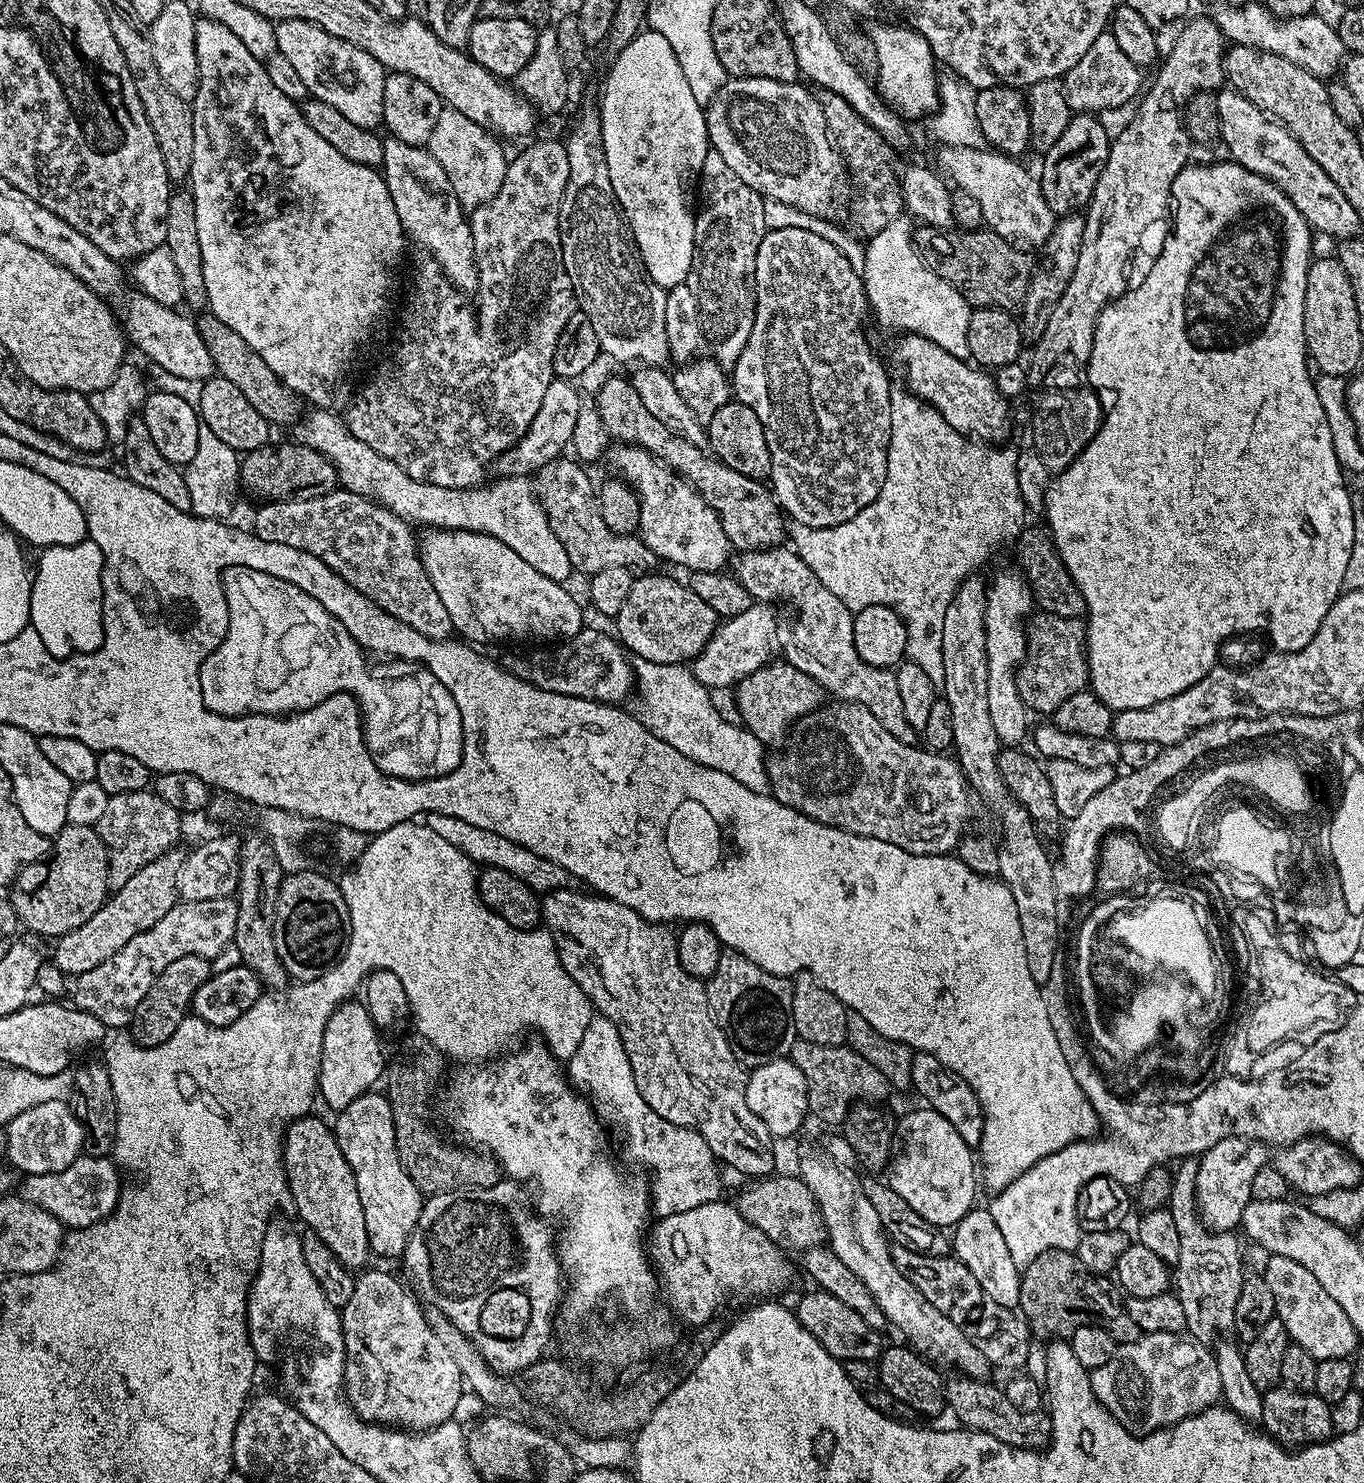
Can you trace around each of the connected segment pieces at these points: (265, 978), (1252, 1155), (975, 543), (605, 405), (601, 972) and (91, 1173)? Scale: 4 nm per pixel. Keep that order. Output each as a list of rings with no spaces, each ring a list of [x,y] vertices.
[[[261,834],[244,836],[240,841],[240,877],[234,899],[237,904],[237,930],[234,943],[241,951],[241,965],[248,967],[261,985],[276,990],[279,984],[287,985],[290,977],[282,958],[278,958],[278,946],[274,946],[274,918],[278,906],[278,890],[286,873],[279,865],[278,857],[267,837]]]
[[[1227,1136],[1202,1153],[1197,1174],[1196,1207],[1205,1227],[1214,1232],[1231,1233],[1239,1225],[1246,1206],[1253,1200],[1250,1182],[1254,1182],[1254,1174],[1269,1163],[1268,1152],[1269,1145],[1263,1142],[1253,1142],[1245,1136]]]
[[[896,390],[893,391],[890,398],[888,465],[886,466],[886,478],[882,482],[882,490],[878,494],[878,498],[874,502],[870,502],[870,506],[866,506],[858,514],[854,514],[854,518],[850,518],[838,526],[811,528],[805,524],[793,523],[790,528],[790,544],[796,555],[802,558],[802,562],[806,562],[806,566],[810,566],[810,570],[818,578],[818,582],[822,586],[826,586],[826,590],[830,590],[830,594],[834,594],[834,598],[838,598],[838,602],[842,602],[842,606],[846,606],[852,613],[861,612],[866,610],[866,606],[874,606],[875,604],[887,604],[889,608],[893,608],[904,620],[908,631],[907,659],[920,666],[930,678],[934,688],[940,690],[944,686],[942,621],[946,618],[946,610],[950,606],[954,594],[960,589],[961,582],[967,580],[975,569],[972,567],[982,563],[1003,540],[1009,539],[1008,541],[1011,541],[1024,531],[1026,527],[1024,514],[1026,515],[1026,507],[1018,486],[1016,462],[1010,456],[1008,460],[1008,452],[1004,446],[985,446],[983,443],[958,434],[958,430],[954,430],[954,426],[950,426],[950,422],[946,422],[946,418],[942,414],[938,414],[938,410],[934,410],[932,405],[925,404],[923,400],[919,400],[907,391]]]
[[[610,377],[597,390],[594,407],[609,437],[616,436],[612,438],[645,448],[652,457],[672,471],[679,472],[689,484],[696,487],[700,497],[718,514],[722,530],[732,543],[733,549],[754,552],[758,548],[774,548],[785,543],[786,516],[776,503],[776,497],[770,491],[769,485],[754,478],[746,478],[746,474],[738,474],[738,470],[730,470],[730,466],[726,466],[707,451],[699,449],[677,433],[672,433],[666,426],[662,426],[662,423],[646,410],[631,379]]]
[[[572,886],[549,891],[542,900],[542,924],[554,938],[554,946],[558,950],[558,958],[562,962],[566,974],[580,987],[582,994],[586,994],[586,998],[592,1001],[593,1009],[599,1015],[609,1019],[618,1028],[618,1034],[622,1038],[622,1046],[626,1046],[626,1058],[630,1058],[630,1070],[634,1070],[634,1082],[638,1082],[638,1090],[642,1094],[642,1098],[646,1098],[650,1110],[654,1110],[654,1114],[666,1118],[666,1122],[674,1122],[678,1126],[686,1126],[694,1129],[698,1134],[702,1134],[702,1138],[706,1138],[710,1150],[716,1155],[716,1159],[721,1165],[729,1164],[737,1167],[748,1178],[767,1178],[773,1175],[775,1168],[772,1167],[776,1164],[776,1156],[772,1153],[772,1148],[768,1143],[773,1143],[774,1137],[768,1132],[762,1119],[758,1118],[758,1115],[754,1114],[747,1105],[746,1088],[749,1073],[744,1065],[738,1062],[738,1058],[734,1058],[728,1045],[728,1037],[716,1025],[716,1019],[712,1017],[705,981],[699,976],[691,976],[686,974],[686,970],[682,970],[682,966],[678,962],[676,936],[672,932],[673,929],[663,924],[652,924],[649,920],[644,920],[637,912],[622,906],[617,900],[584,892],[575,892]]]
[[[81,1154],[72,1165],[58,1173],[25,1175],[18,1189],[20,1199],[54,1214],[65,1229],[94,1226],[116,1209],[120,1200],[122,1172],[108,1156]]]

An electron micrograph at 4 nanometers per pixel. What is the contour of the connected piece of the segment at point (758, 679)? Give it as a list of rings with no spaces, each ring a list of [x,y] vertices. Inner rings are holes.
[[[787,662],[776,663],[763,664],[761,668],[754,670],[754,674],[742,678],[734,688],[741,725],[765,746],[783,745],[790,726],[804,718],[807,712],[815,713],[826,700],[824,687],[814,678],[802,674],[802,670]]]

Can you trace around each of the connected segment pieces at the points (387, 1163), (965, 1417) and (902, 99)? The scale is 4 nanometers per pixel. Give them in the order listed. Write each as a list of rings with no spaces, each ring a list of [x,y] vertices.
[[[371,1090],[355,1097],[345,1109],[338,1112],[334,1131],[336,1141],[346,1158],[350,1162],[350,1170],[354,1174],[354,1182],[358,1182],[358,1198],[362,1198],[362,1214],[366,1214],[366,1234],[368,1246],[373,1257],[385,1256],[392,1260],[403,1257],[410,1234],[418,1222],[420,1212],[424,1208],[425,1197],[414,1186],[410,1174],[402,1166],[398,1158],[398,1150],[394,1142],[394,1114],[390,1110],[390,1102],[383,1091]]]
[[[957,1375],[957,1380],[948,1380],[946,1384],[946,1404],[957,1416],[959,1423],[974,1432],[994,1434],[998,1442],[1006,1442],[1015,1448],[1043,1449],[1052,1435],[1052,1417],[1047,1411],[1027,1412],[1018,1410],[1006,1398],[1003,1387],[990,1384],[987,1379],[973,1380],[964,1375]]]
[[[876,24],[866,32],[867,39],[872,41],[876,51],[874,80],[878,85],[879,95],[893,112],[904,118],[931,117],[941,106],[938,71],[936,72],[938,61],[932,55],[932,48],[926,38],[922,38],[922,34],[907,26],[899,27],[895,28],[892,24]]]

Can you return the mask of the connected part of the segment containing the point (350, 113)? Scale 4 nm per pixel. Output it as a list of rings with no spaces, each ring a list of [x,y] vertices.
[[[281,20],[275,25],[278,51],[293,64],[294,70],[306,82],[309,97],[321,100],[354,122],[355,125],[375,129],[384,119],[384,77],[386,70],[366,50],[354,46],[350,42],[342,42],[342,38],[334,38],[322,30],[314,22],[305,20]]]

